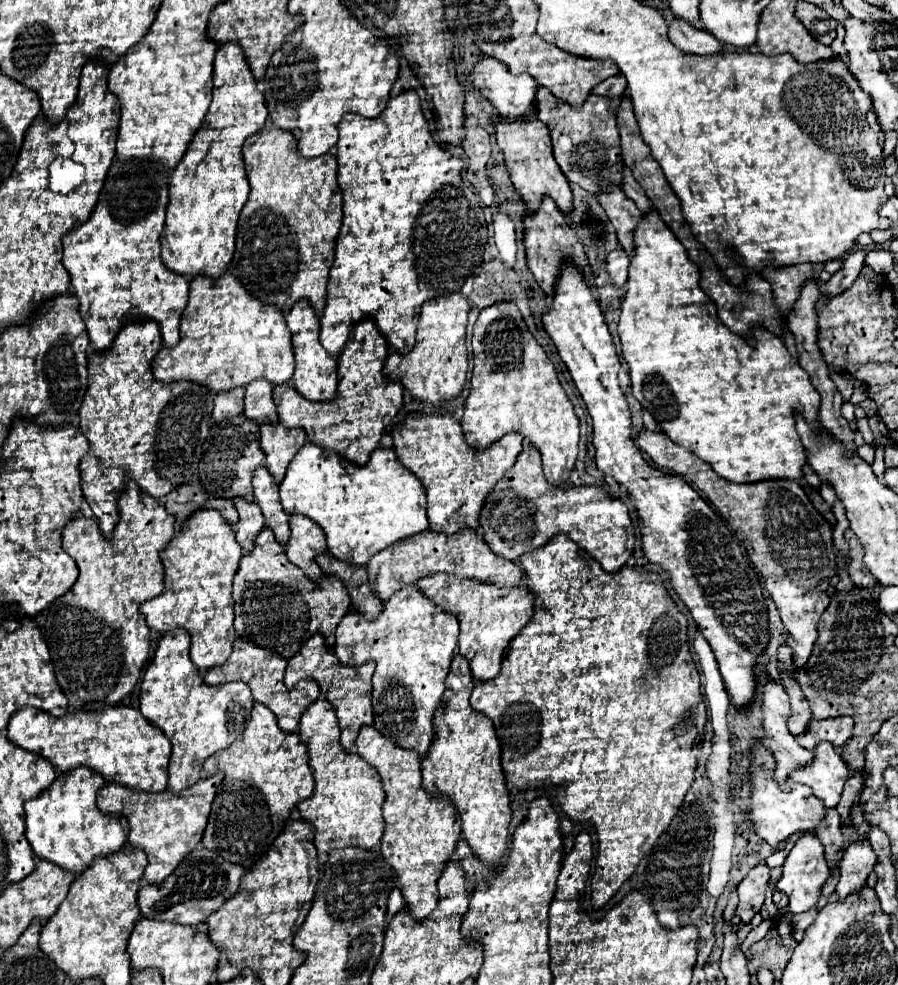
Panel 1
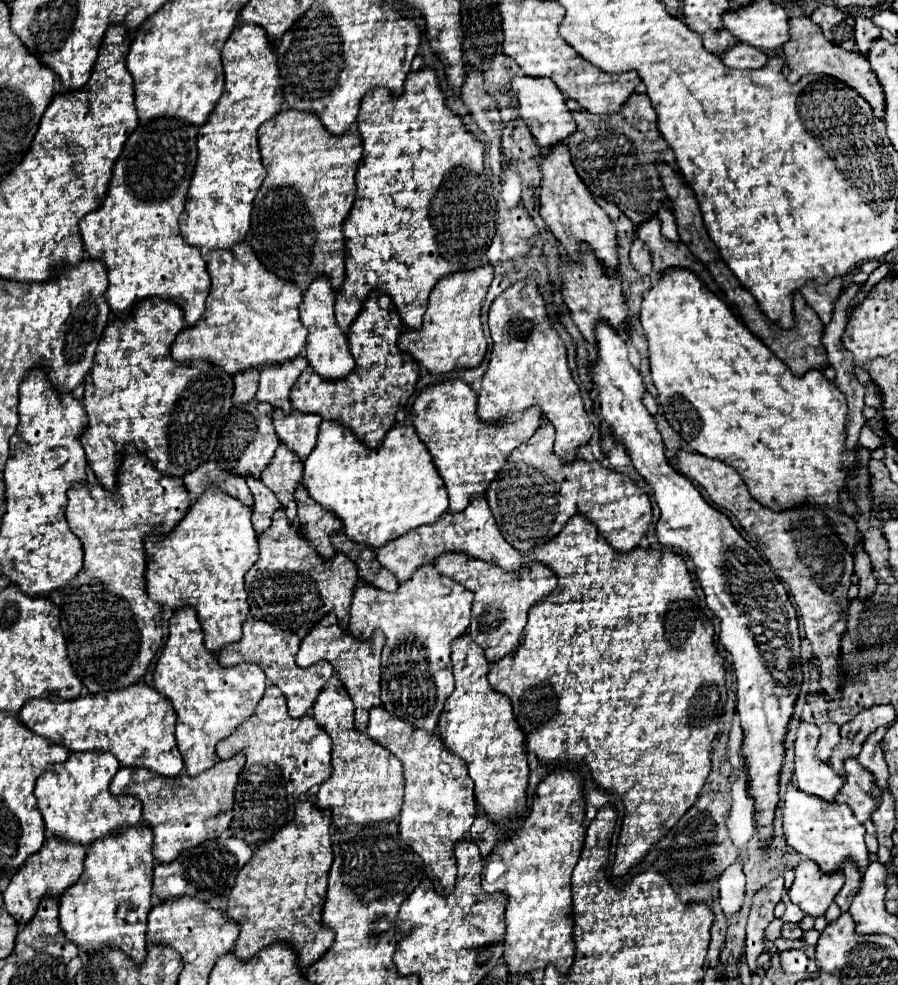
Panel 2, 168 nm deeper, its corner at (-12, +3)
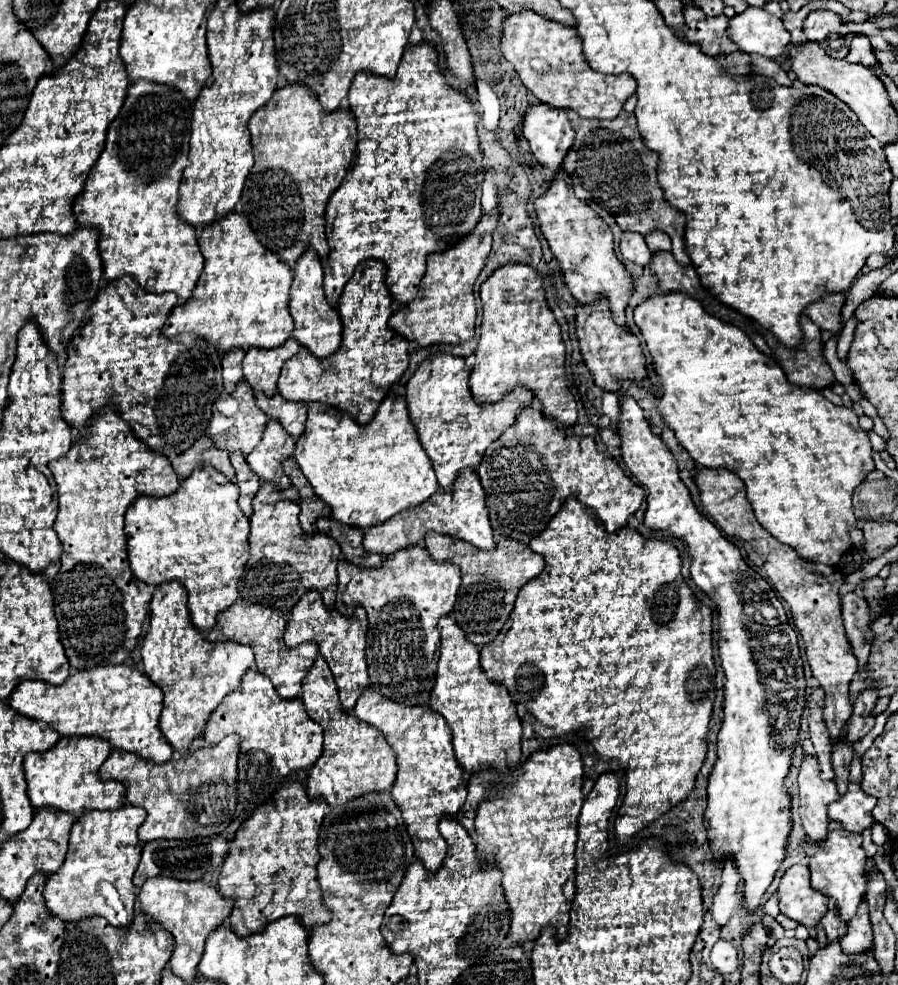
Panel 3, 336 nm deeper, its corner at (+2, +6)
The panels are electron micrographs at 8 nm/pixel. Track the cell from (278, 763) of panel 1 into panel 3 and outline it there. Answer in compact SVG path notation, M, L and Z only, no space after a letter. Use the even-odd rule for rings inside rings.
M248 670L242 686L214 710L208 720L208 730L212 726L214 730L226 732L222 736L240 736L238 794L274 794L286 778L312 768L322 754L322 728L308 718L302 700L282 700L272 682L256 670Z

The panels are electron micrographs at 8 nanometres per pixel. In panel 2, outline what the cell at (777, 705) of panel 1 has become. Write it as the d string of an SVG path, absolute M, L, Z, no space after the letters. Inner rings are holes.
M806 721L798 723L798 739L794 743L796 783L800 791L820 797L828 803L834 803L834 797L842 791L844 779L830 765L824 765L824 761L820 761L816 753L818 739L820 729L814 723Z

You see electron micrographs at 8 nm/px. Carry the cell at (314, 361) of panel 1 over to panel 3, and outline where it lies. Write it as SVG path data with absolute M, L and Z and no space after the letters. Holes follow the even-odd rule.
M312 250L302 254L302 258L298 258L298 262L294 266L294 282L292 282L292 290L290 290L290 314L296 324L292 338L300 346L308 348L314 356L328 358L342 344L342 340L340 340L342 326L340 326L338 310L328 306L328 302L324 298L322 278L324 278L324 272L322 272L322 262L318 260L318 254L314 254Z

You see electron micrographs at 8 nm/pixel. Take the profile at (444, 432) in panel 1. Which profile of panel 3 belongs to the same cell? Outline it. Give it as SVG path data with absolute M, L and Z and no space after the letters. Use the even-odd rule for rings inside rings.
M436 354L428 356L406 384L410 422L418 432L422 448L432 460L442 490L450 490L454 486L460 470L476 470L484 458L486 448L514 424L516 412L522 406L530 406L534 398L530 390L520 388L496 404L476 404L468 388L468 374L470 372L466 370L462 358L452 354Z

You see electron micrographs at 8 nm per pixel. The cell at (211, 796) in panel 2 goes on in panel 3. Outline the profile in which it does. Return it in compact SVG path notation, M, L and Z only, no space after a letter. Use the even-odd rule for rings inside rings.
M236 734L226 736L220 744L200 748L164 764L146 762L124 750L112 750L108 760L100 766L100 778L122 782L128 790L128 802L148 812L146 822L138 830L140 842L158 838L212 838L224 834L236 816L238 750L240 738Z

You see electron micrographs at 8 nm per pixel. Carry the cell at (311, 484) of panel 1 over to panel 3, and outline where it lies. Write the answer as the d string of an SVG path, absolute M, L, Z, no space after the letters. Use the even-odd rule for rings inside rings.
M392 392L384 398L374 420L368 422L366 426L356 424L350 418L350 414L340 412L334 406L326 404L310 406L306 430L296 440L294 460L298 462L306 480L312 484L316 496L332 508L332 518L360 530L370 530L372 526L390 520L394 514L400 514L402 510L420 506L438 490L432 462L418 442L416 430L408 418L406 402Z

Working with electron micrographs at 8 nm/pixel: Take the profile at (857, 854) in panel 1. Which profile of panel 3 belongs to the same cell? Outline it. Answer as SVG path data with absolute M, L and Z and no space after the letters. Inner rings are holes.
M862 900L862 906L858 906L858 912L848 922L848 932L840 938L840 946L844 952L852 952L852 954L866 952L872 946L872 924L870 924L866 900Z

